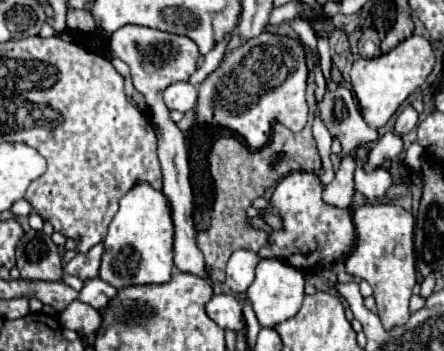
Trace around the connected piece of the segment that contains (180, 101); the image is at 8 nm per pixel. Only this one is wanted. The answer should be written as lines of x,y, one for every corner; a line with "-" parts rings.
181,81
181,83
173,83
165,89
163,93
163,99
165,99
165,105
169,109
175,109
175,111
181,111
181,113
187,113
195,107
197,103
197,87
187,83
187,81

